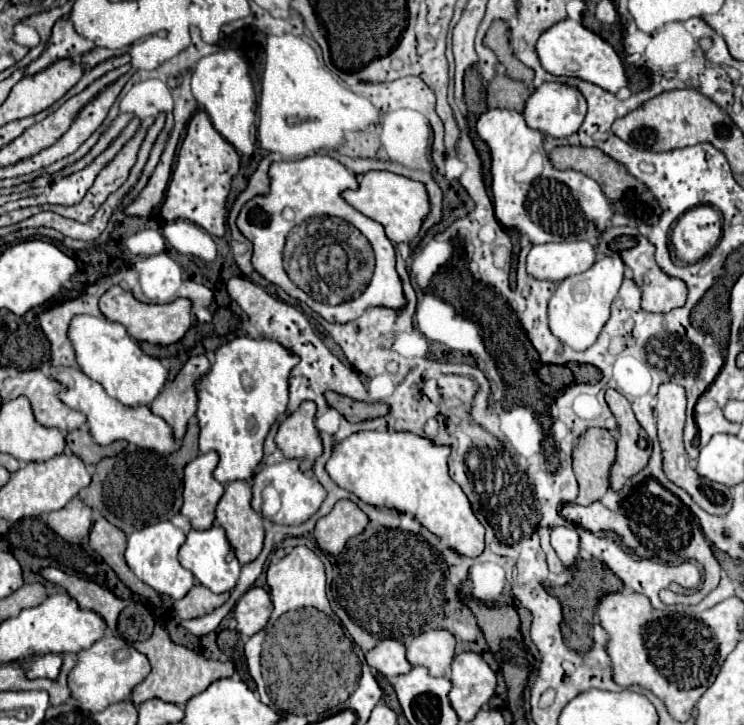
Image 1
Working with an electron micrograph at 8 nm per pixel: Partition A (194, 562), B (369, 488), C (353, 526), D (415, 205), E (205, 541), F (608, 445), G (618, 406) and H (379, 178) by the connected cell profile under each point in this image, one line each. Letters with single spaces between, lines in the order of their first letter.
A E
B
C
D H
F
G

